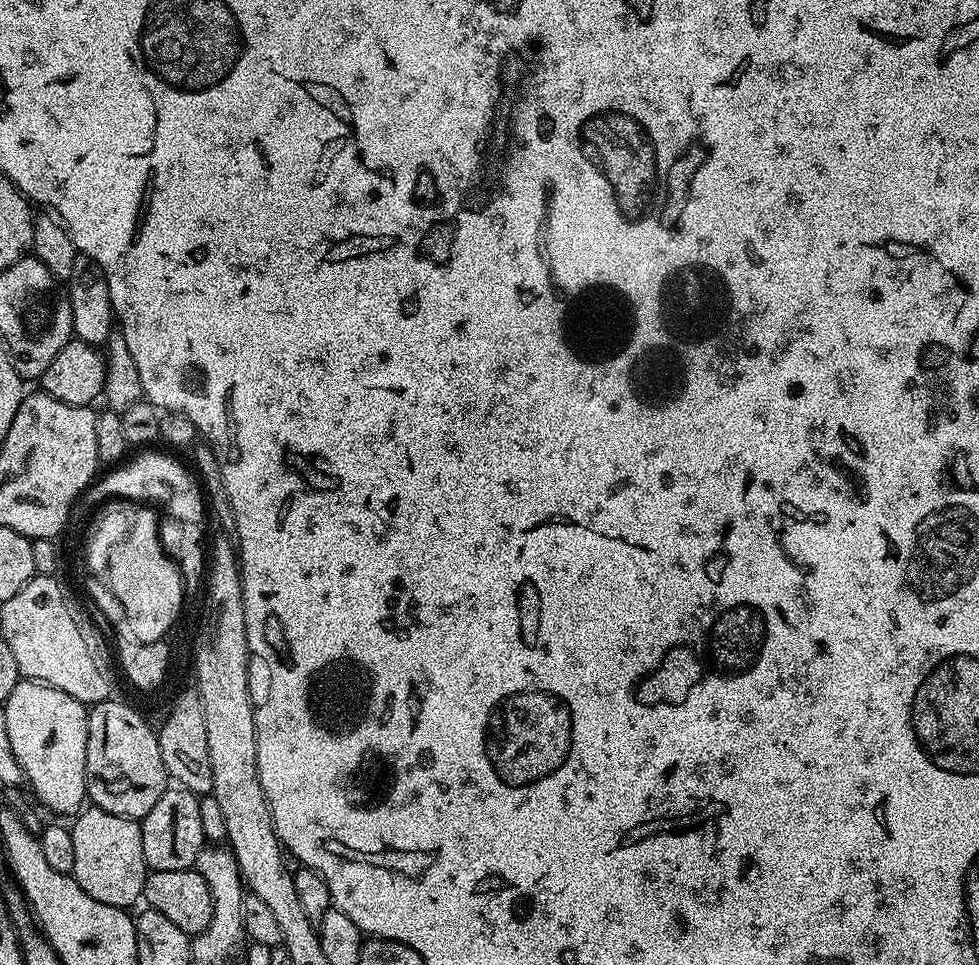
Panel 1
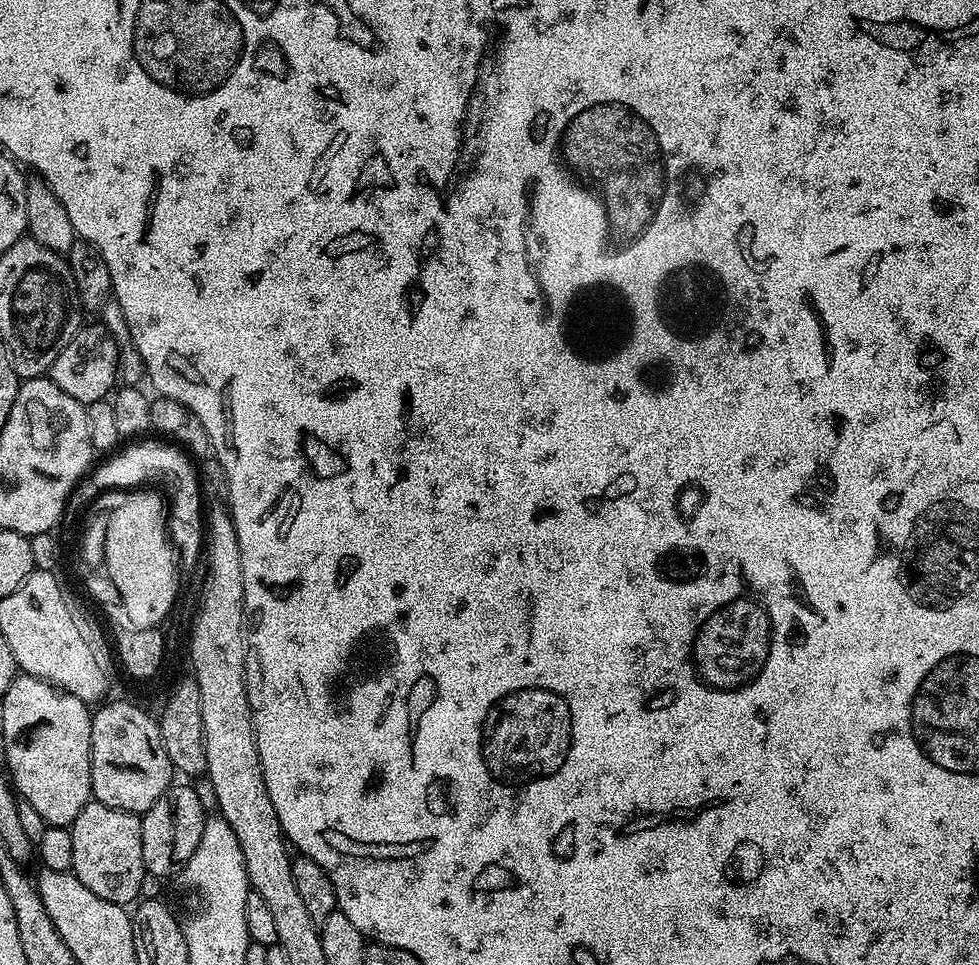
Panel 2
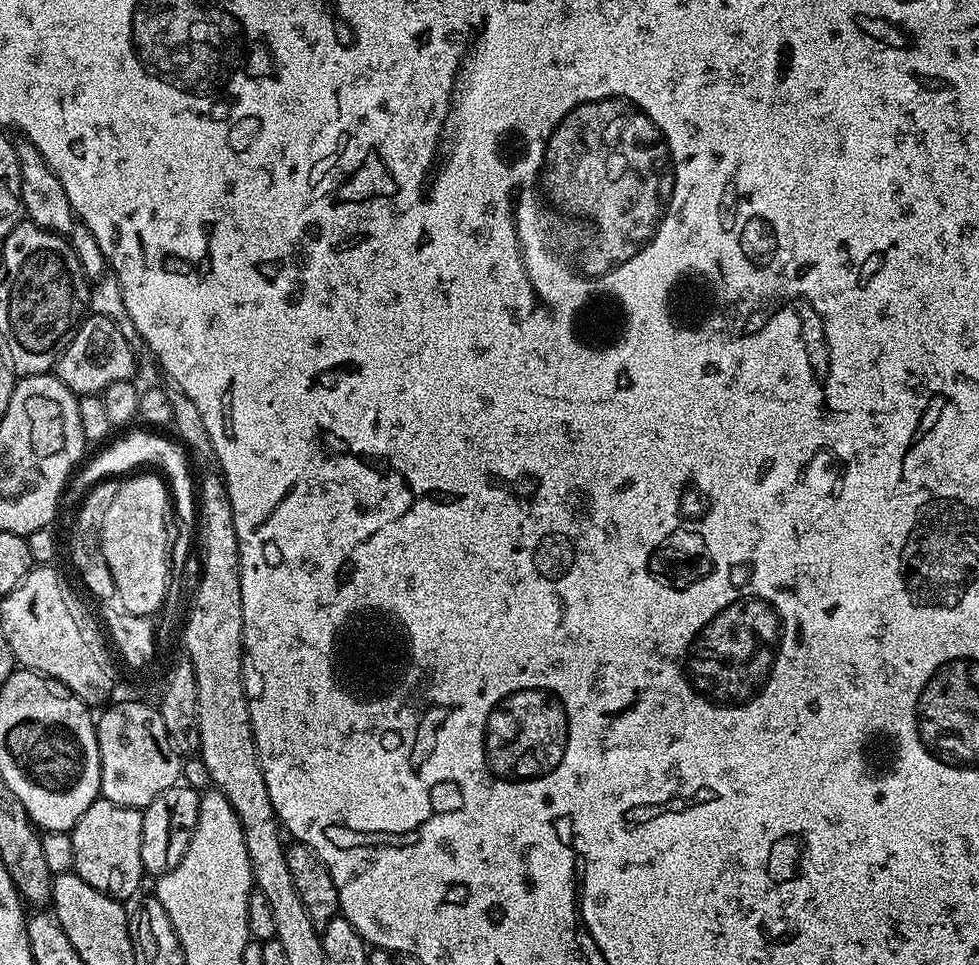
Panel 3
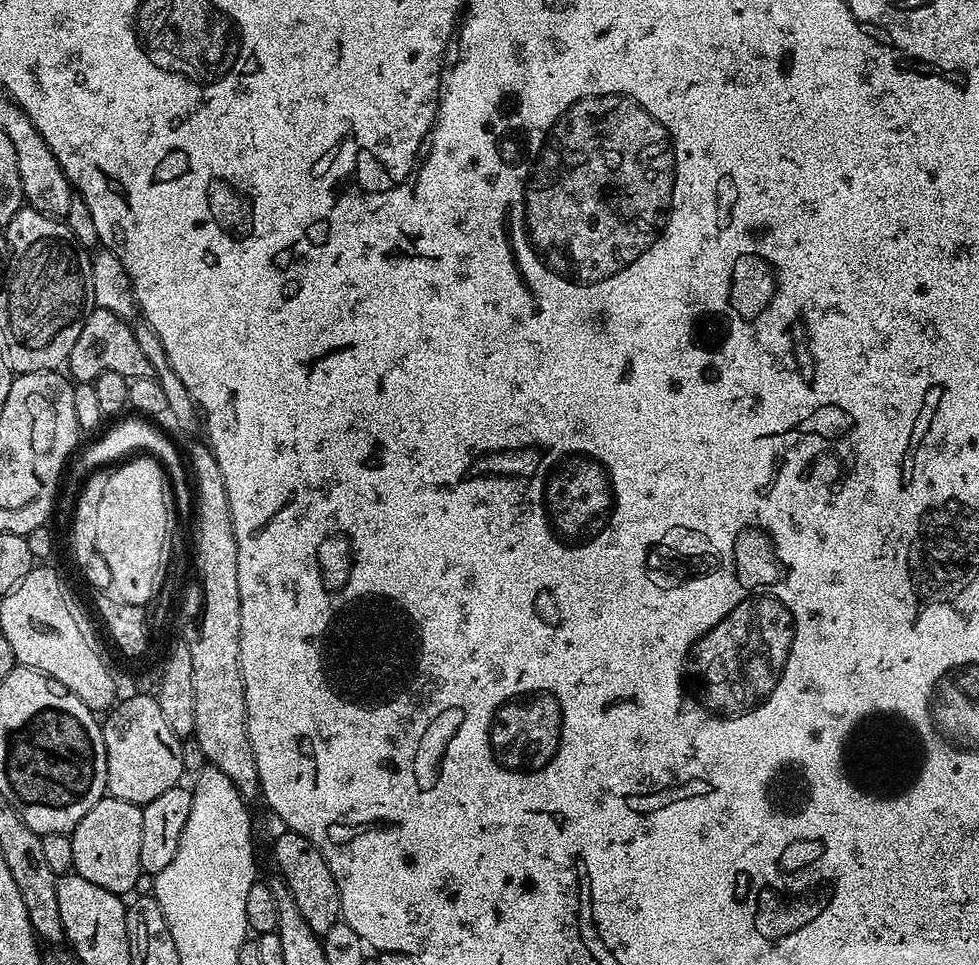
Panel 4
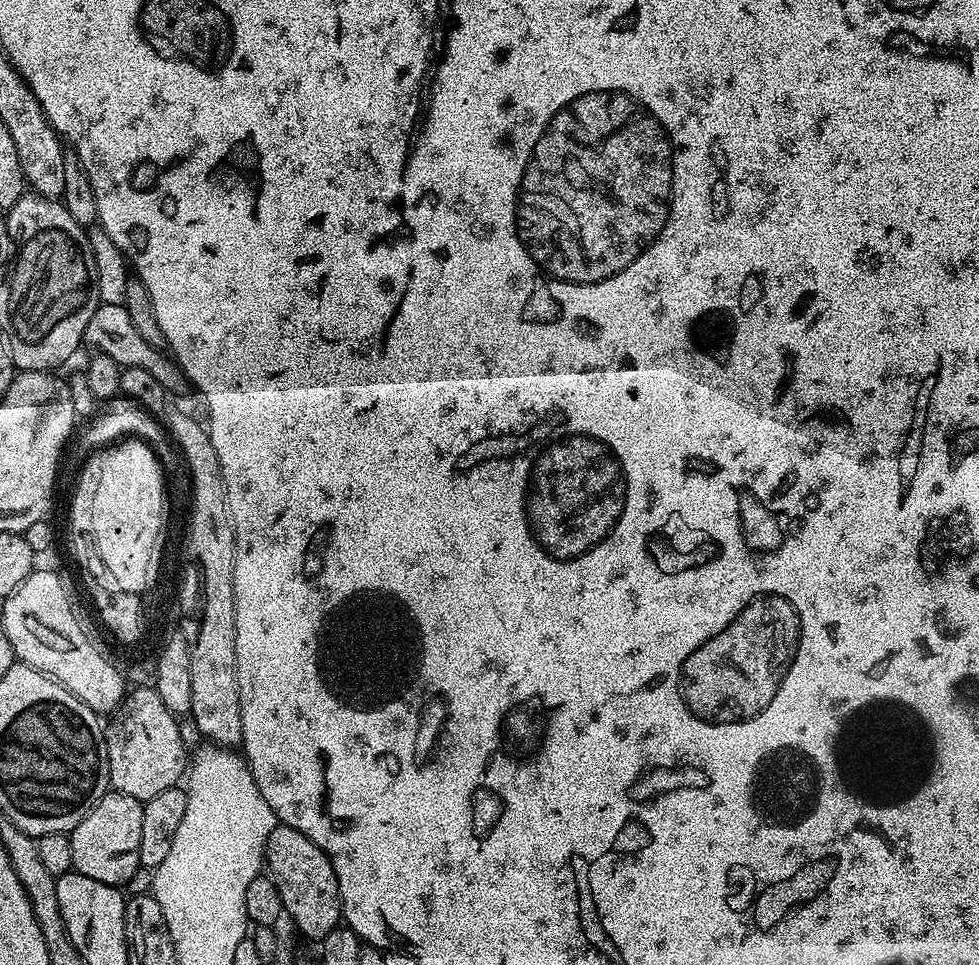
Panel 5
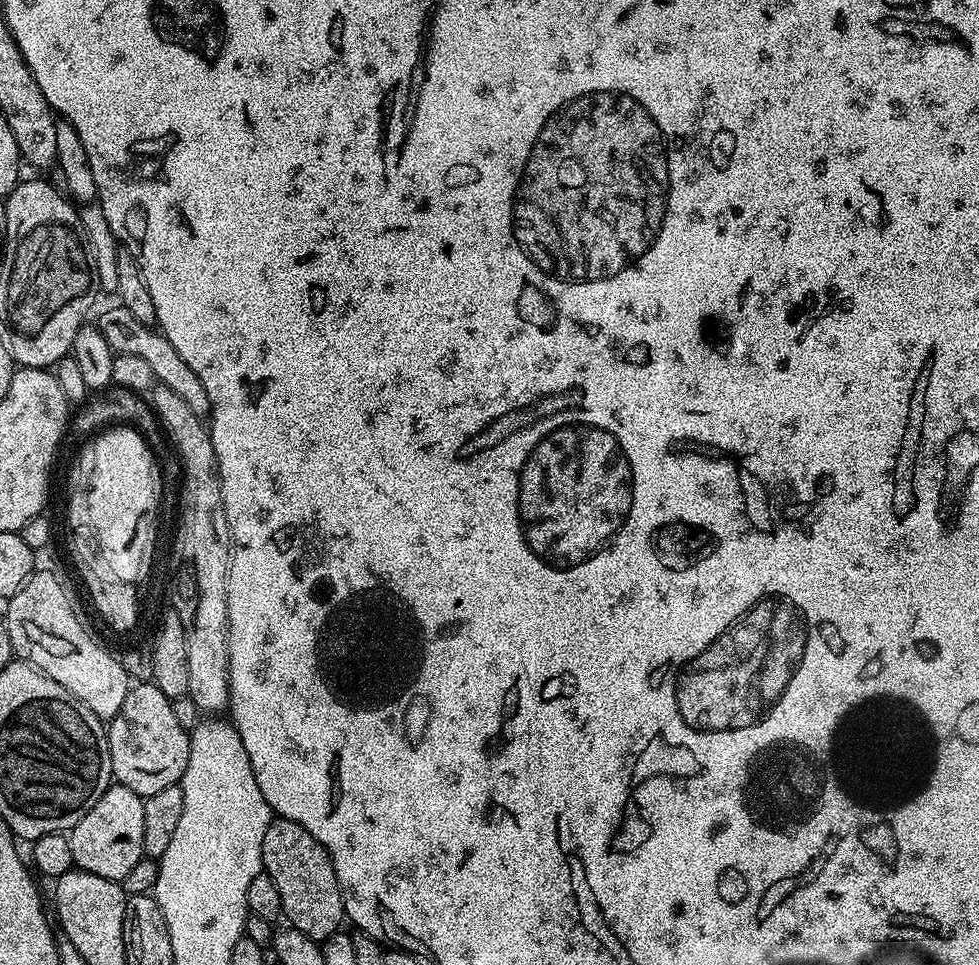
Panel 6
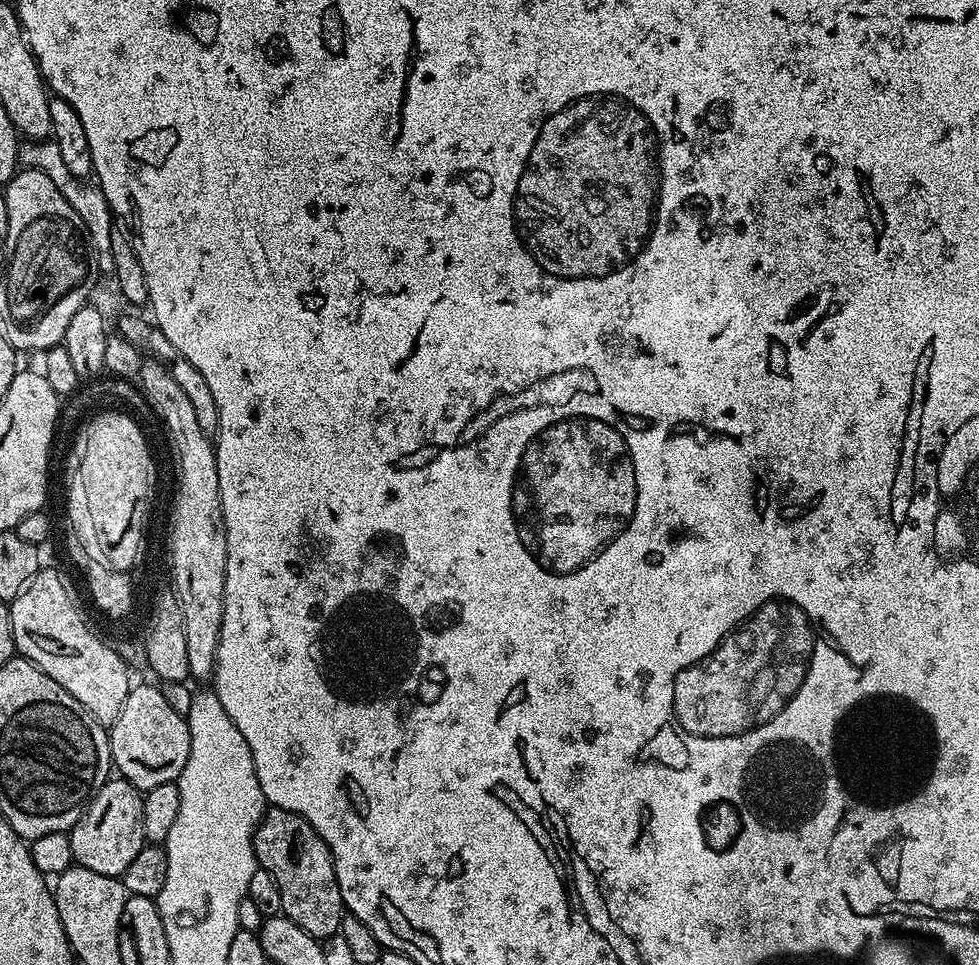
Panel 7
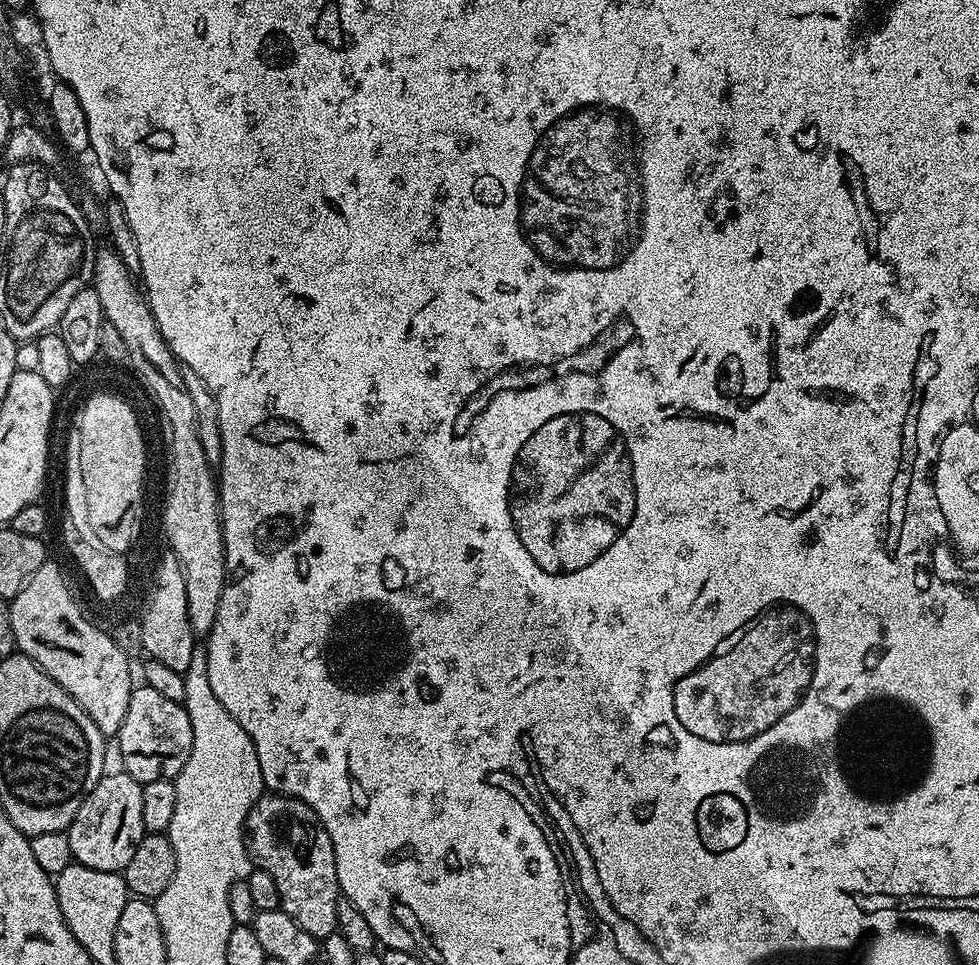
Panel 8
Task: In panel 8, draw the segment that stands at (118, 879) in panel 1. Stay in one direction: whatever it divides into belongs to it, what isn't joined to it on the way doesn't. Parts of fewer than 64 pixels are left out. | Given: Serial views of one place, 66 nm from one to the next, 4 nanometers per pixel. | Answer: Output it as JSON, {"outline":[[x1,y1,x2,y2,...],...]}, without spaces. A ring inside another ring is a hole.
{"outline":[[123,770,109,771,90,790,90,794,82,802,78,814,72,819,72,824,66,829,70,838,70,850,75,863,82,866,90,866,94,870,106,870,107,872,123,873,130,858,134,855,134,850,142,842,145,831,142,822,142,790,143,784,139,784,134,778,130,778]]}

